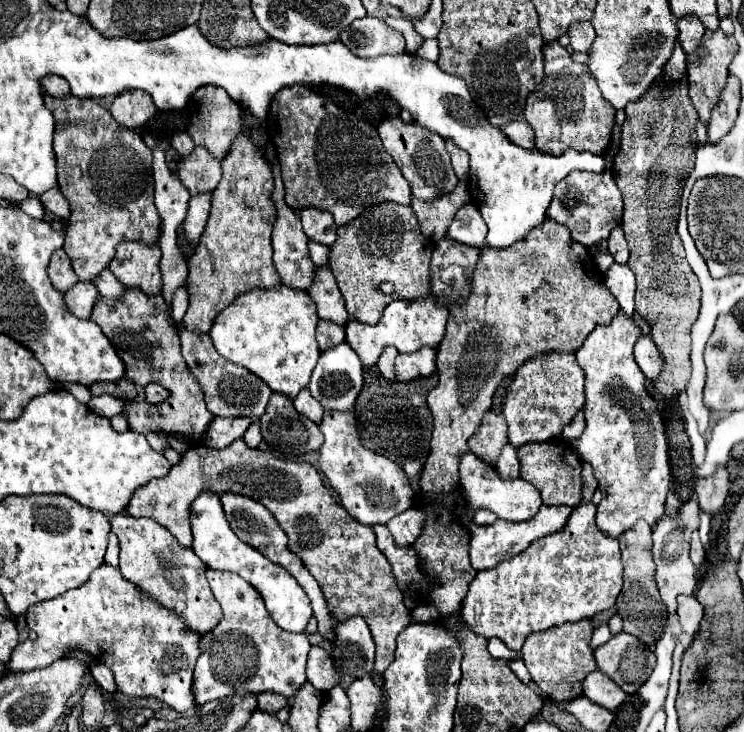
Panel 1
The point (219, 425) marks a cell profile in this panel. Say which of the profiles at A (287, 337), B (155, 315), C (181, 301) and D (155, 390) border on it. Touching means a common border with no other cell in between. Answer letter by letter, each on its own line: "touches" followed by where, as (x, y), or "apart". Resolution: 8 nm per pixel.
A: apart
B: touches (206, 431)
C: apart
D: apart

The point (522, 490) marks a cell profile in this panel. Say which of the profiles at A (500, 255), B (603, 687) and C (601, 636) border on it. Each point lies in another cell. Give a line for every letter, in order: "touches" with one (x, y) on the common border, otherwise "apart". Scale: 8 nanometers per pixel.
A: touches (458, 467)
B: apart
C: apart

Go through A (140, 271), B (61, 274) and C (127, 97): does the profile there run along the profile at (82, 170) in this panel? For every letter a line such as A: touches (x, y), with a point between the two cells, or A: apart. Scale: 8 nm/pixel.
A: touches (129, 240)
B: touches (70, 263)
C: touches (119, 123)

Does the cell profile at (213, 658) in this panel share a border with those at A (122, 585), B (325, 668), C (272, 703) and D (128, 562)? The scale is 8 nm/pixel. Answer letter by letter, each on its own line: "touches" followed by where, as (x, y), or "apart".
A: touches (193, 673)
B: touches (305, 664)
C: touches (274, 693)
D: touches (216, 601)

